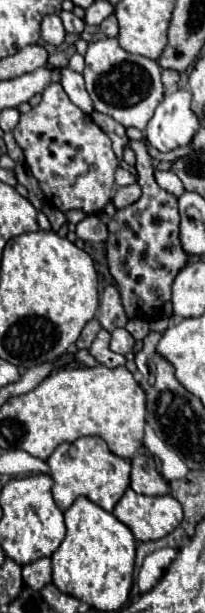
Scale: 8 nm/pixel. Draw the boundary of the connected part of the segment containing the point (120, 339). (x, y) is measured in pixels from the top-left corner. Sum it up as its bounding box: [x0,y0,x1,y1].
[111,329,135,355]

